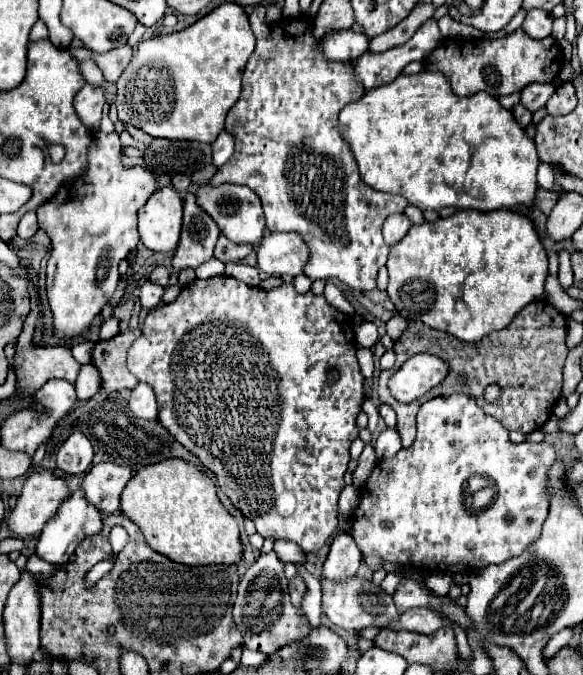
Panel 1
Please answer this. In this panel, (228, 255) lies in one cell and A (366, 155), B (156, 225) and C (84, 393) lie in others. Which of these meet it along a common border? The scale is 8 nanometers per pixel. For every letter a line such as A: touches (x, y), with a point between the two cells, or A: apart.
A: apart
B: apart
C: apart

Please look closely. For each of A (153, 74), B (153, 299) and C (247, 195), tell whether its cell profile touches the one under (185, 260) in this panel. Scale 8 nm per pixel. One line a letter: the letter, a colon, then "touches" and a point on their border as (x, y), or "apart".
A: apart
B: apart
C: touches (208, 214)

